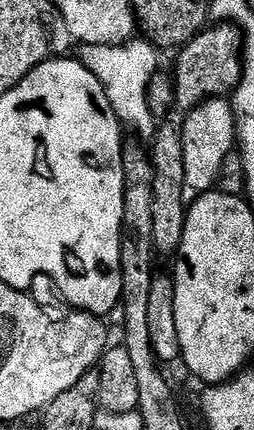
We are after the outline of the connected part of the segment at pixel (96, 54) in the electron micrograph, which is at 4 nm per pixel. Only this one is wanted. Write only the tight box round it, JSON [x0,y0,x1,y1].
[77,38,160,139]

